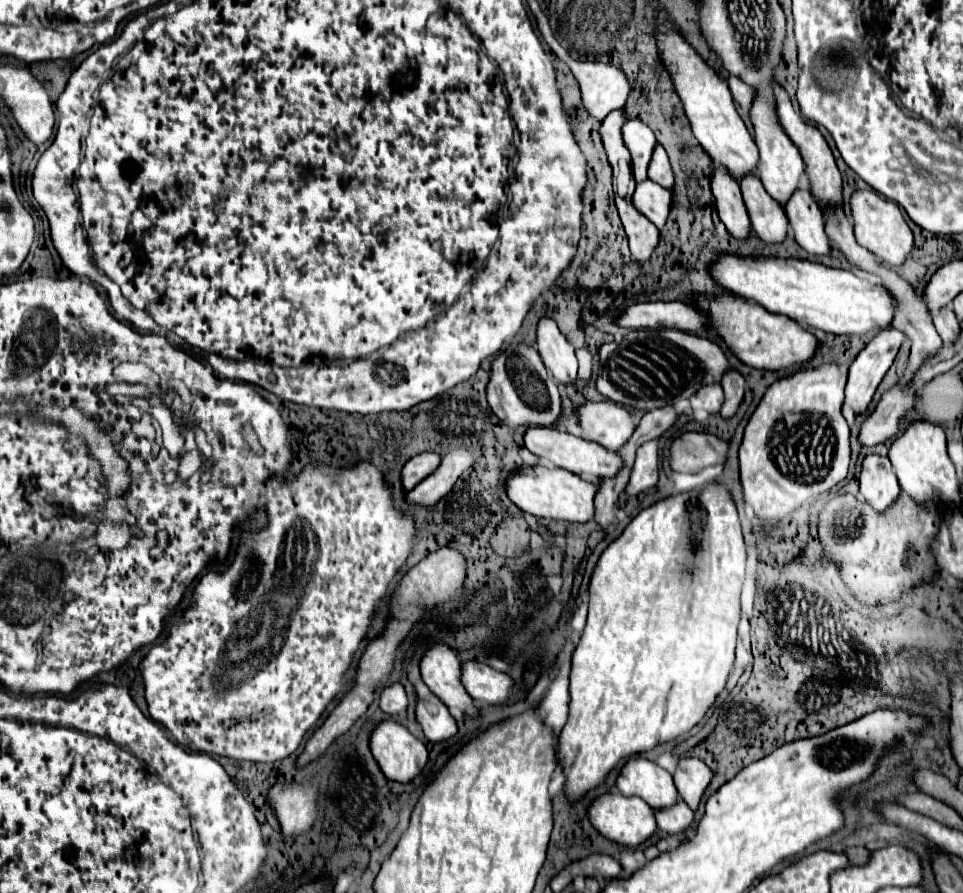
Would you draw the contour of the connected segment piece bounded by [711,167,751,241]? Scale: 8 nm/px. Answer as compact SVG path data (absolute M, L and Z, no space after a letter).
M715 167L711 189L715 195L715 207L717 207L719 219L723 221L731 237L739 241L749 239L751 223L749 223L749 215L747 215L747 209L741 197L739 183L725 169Z

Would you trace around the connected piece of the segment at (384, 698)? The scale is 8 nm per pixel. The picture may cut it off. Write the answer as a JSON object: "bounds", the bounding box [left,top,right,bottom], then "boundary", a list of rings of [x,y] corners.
{"bounds":[381,683,409,717],"boundary":[[[395,683],[395,685],[389,685],[383,689],[381,693],[381,711],[387,713],[389,717],[395,717],[399,715],[403,709],[407,709],[409,701],[407,701],[407,693],[403,689],[401,683]]]}

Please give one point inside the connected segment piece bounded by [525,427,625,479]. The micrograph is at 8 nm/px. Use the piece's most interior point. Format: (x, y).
(566, 451)

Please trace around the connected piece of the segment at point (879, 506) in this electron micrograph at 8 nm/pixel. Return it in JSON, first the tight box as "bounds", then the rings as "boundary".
{"bounds":[859,455,901,515],"boundary":[[[881,455],[865,457],[859,473],[859,487],[861,493],[865,493],[867,505],[877,515],[883,515],[887,509],[891,509],[891,505],[895,505],[895,499],[899,499],[901,493],[891,461]]]}

